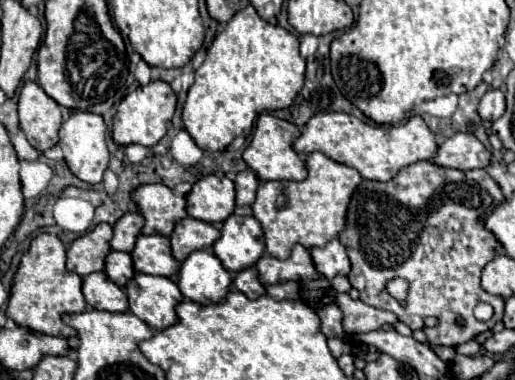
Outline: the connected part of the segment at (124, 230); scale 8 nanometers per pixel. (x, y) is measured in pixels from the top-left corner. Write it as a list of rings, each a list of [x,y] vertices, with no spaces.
[[[126,213],[114,225],[114,237],[110,241],[112,249],[132,253],[132,247],[136,245],[136,239],[138,239],[142,227],[144,227],[144,217],[140,213]]]

